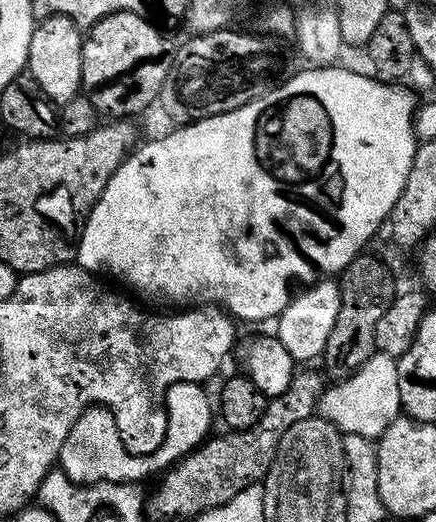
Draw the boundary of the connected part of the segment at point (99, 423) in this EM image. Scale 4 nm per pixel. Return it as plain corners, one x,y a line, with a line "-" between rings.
103,407
87,409
74,423
70,435
66,435
66,443
62,443
58,465
76,485
92,485
96,481
140,483
143,477
161,472
156,459
128,454
122,430
116,425
109,409

